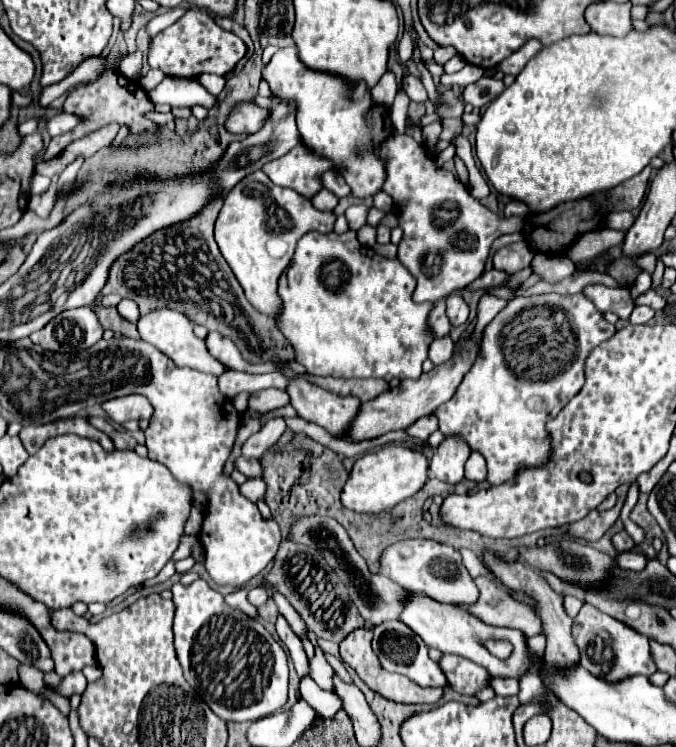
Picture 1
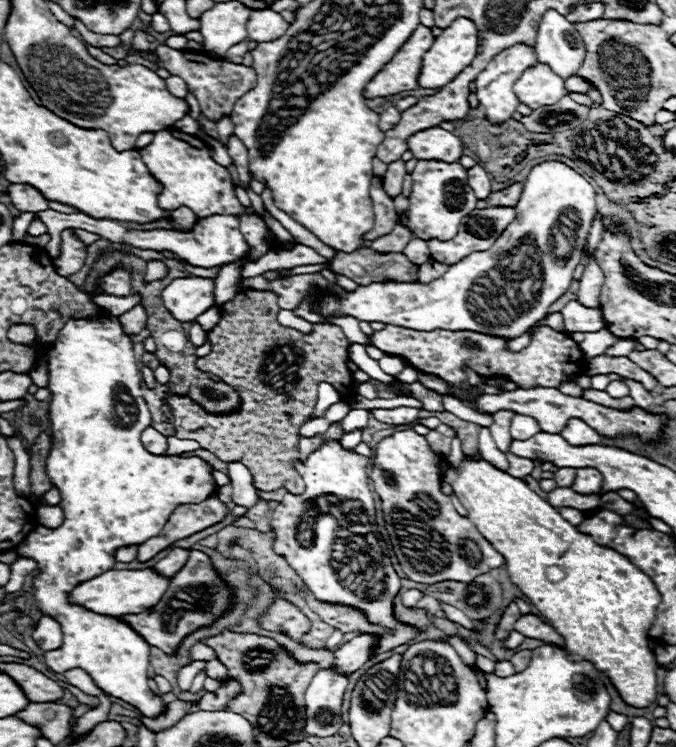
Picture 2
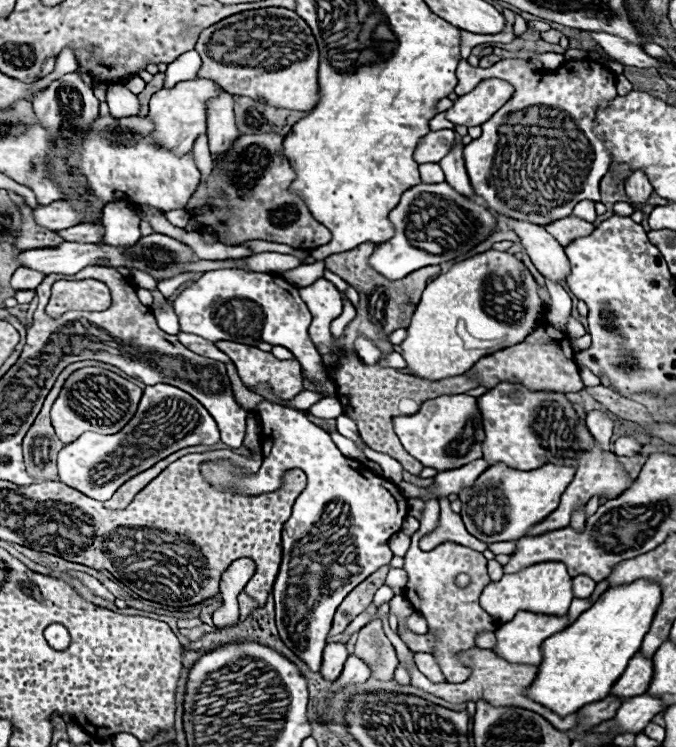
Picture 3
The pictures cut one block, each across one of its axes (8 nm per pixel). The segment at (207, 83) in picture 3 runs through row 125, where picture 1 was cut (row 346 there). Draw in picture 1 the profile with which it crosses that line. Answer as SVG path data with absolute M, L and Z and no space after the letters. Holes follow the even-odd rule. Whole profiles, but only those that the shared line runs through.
M170 308L150 312L146 316L140 316L140 320L138 320L138 332L140 332L142 340L156 346L176 366L188 366L188 368L194 368L194 370L200 370L200 372L206 372L206 374L214 374L214 376L222 376L224 372L228 372L228 368L208 352L204 340L194 336L192 326L194 324L186 316L182 316L180 312L174 312Z

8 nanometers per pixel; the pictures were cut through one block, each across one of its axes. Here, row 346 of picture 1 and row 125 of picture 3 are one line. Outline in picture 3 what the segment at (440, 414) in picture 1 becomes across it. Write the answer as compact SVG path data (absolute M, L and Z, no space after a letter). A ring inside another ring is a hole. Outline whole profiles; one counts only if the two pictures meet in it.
M506 58L490 68L474 68L466 60L460 60L456 76L456 94L470 92L486 78L502 78L514 86L510 102L482 124L482 136L464 146L464 160L472 188L496 214L546 226L546 222L568 216L582 200L600 202L600 180L608 172L610 154L604 142L594 134L594 114L600 100L612 100L617 96L616 76L606 64L586 58L566 60L556 70L536 70L524 58Z

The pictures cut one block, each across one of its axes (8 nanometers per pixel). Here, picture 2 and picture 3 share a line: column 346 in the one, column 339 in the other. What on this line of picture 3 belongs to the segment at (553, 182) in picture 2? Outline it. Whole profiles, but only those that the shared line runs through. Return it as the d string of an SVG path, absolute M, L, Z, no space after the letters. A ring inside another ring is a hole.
M318 278L314 284L300 288L300 296L312 312L312 324L308 330L310 340L316 344L324 364L334 366L334 338L330 334L330 322L342 314L344 296L326 278Z

